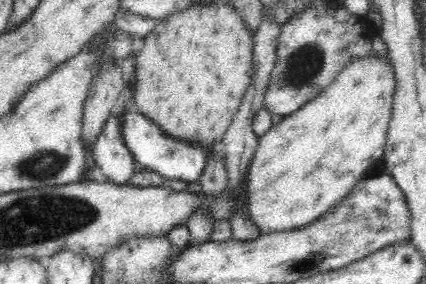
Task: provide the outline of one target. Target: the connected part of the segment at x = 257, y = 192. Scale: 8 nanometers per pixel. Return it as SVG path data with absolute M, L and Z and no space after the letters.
M371 51L367 56L348 62L320 95L307 101L298 111L273 125L260 136L246 177L248 216L262 235L304 229L344 200L372 165L383 160L387 142L393 95L394 68L390 58L382 59Z

